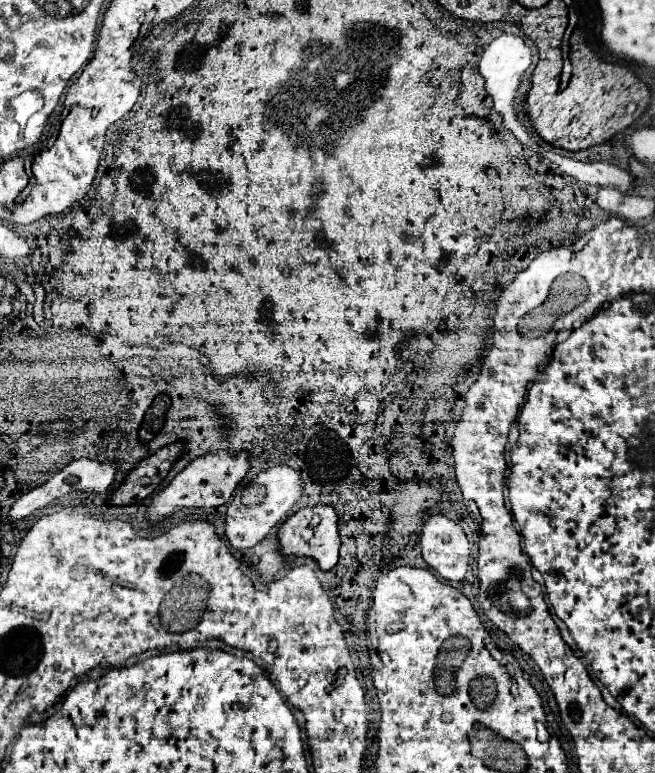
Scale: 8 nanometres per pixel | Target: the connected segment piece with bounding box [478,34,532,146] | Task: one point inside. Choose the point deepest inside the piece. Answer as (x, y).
(503, 64)

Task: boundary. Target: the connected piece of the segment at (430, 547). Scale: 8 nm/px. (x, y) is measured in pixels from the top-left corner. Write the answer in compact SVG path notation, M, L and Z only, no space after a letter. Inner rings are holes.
M434 514L422 528L422 558L444 580L460 582L468 570L468 538L464 530L442 514Z

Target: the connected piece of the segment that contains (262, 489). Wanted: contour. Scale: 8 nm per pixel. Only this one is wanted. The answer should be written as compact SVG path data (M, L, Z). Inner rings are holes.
M274 466L270 470L260 472L254 480L250 480L238 494L232 498L232 504L224 516L224 534L232 548L244 550L262 542L268 532L290 512L290 508L302 496L302 482L296 470L288 466Z

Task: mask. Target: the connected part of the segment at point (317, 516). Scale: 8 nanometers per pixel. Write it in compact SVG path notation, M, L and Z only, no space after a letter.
M314 506L314 508L302 508L296 514L292 514L278 530L278 542L280 542L280 554L282 556L306 556L318 562L320 570L332 570L338 562L338 548L340 548L340 536L338 536L338 516L332 506Z

